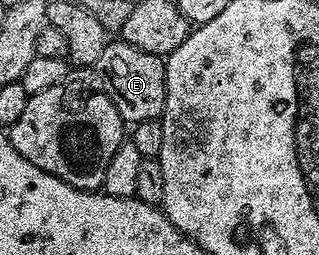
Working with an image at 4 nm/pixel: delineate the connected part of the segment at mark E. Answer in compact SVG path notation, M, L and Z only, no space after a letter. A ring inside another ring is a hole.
M111 41L95 62L94 70L99 71L99 90L109 97L109 101L113 101L117 113L128 124L134 125L147 119L158 120L162 116L167 96L167 64L164 56L145 53L122 41Z

